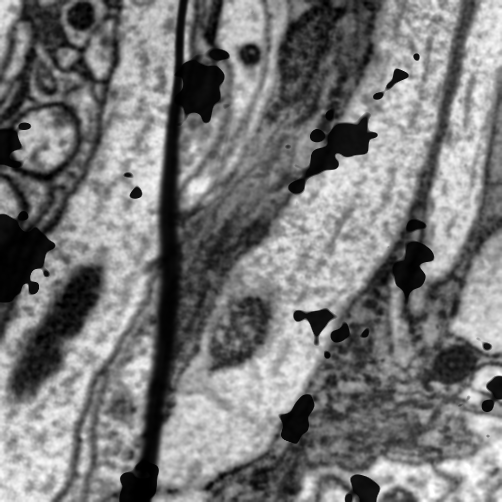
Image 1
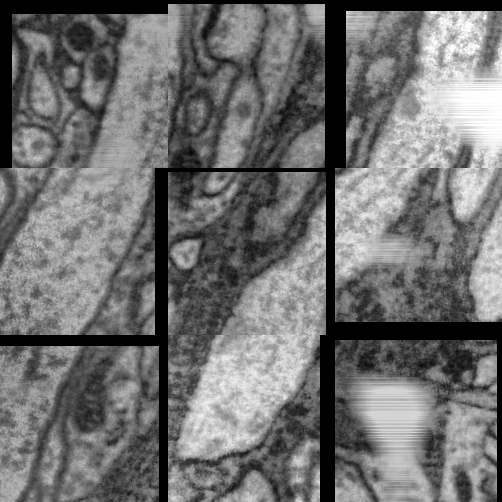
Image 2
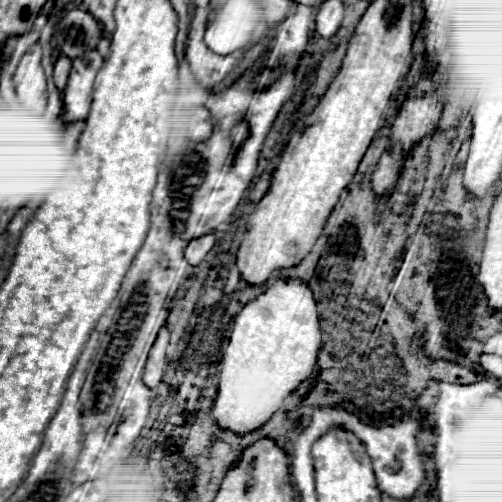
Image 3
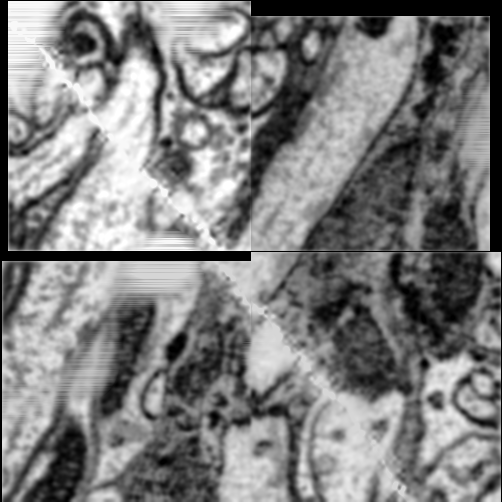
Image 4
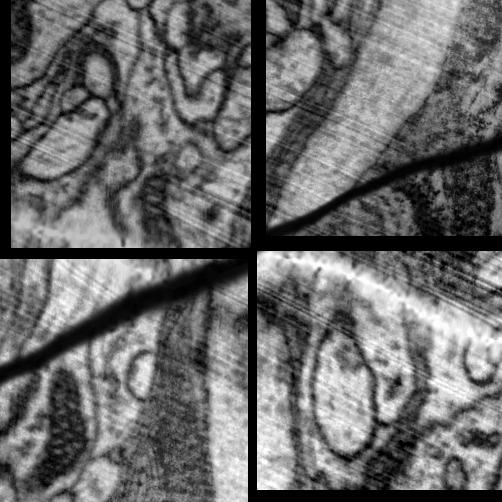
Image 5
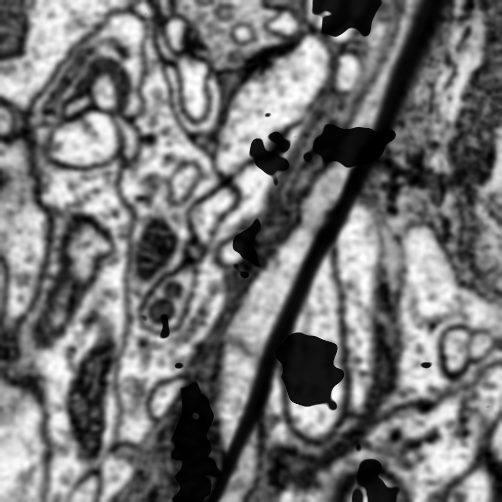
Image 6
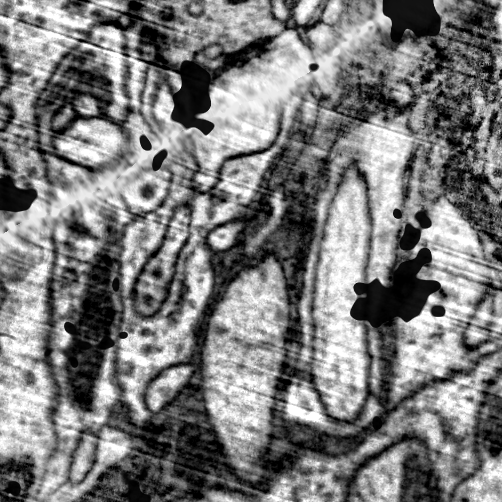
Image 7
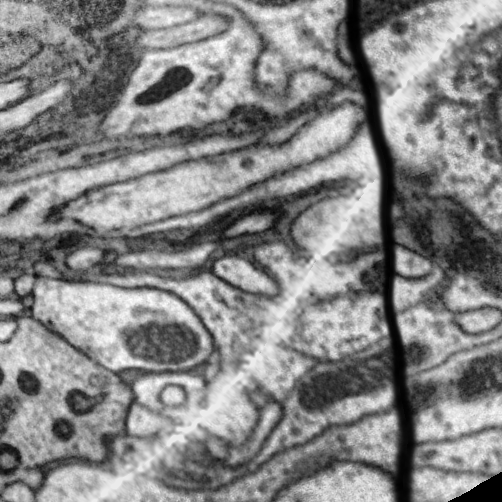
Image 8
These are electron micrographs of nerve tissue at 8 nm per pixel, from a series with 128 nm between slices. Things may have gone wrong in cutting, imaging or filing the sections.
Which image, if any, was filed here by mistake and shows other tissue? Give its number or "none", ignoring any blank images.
none

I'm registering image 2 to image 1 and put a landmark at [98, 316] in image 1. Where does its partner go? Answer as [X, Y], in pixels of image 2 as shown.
[62, 312]

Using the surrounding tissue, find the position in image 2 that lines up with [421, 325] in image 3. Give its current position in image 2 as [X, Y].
[420, 312]

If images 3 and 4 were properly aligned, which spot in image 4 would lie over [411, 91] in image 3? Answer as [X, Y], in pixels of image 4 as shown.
[394, 101]

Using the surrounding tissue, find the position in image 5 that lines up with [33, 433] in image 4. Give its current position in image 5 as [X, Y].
[26, 412]

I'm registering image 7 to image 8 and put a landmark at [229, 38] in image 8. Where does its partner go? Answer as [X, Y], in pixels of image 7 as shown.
[466, 312]

